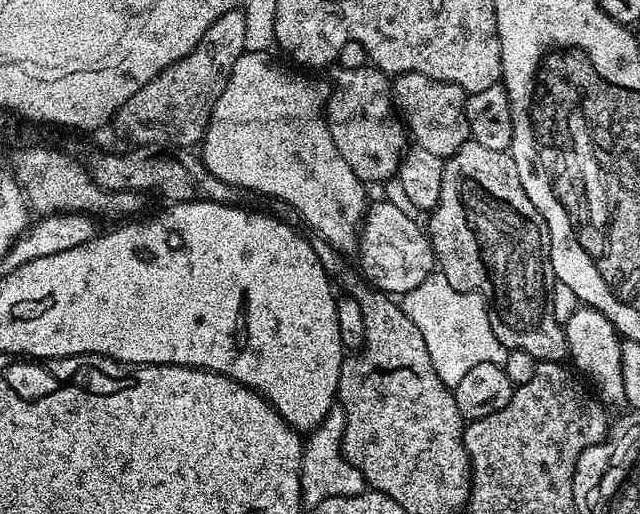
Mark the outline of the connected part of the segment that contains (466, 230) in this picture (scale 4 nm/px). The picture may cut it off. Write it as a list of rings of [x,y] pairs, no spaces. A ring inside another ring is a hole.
[[[469,139],[459,150],[451,157],[445,160],[445,169],[443,170],[443,187],[439,193],[439,202],[433,207],[432,212],[428,213],[427,235],[429,245],[433,248],[433,258],[440,275],[455,286],[455,290],[460,292],[479,292],[489,306],[489,317],[491,318],[491,330],[495,330],[495,338],[506,350],[527,350],[540,362],[543,360],[556,360],[558,362],[566,359],[569,347],[565,341],[565,329],[562,321],[553,317],[553,308],[549,305],[549,292],[545,289],[545,272],[550,271],[549,267],[549,231],[547,222],[543,222],[543,214],[535,210],[535,202],[527,198],[527,190],[523,190],[523,182],[519,182],[519,170],[515,170],[515,162],[509,152],[500,152],[499,150],[487,150],[484,146],[479,146],[479,142]]]

